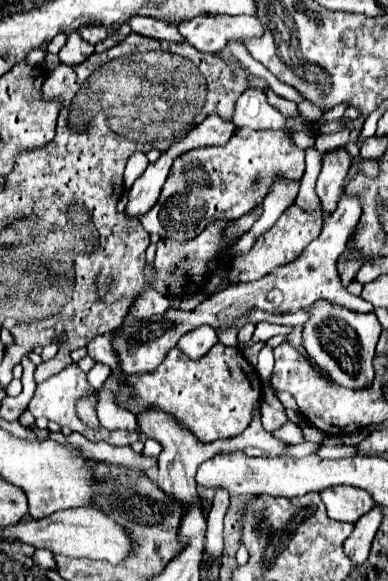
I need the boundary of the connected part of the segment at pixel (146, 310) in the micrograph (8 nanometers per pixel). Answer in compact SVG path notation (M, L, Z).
M150 234L151 243L147 247L147 265L143 269L143 277L145 277L145 285L141 295L137 295L137 299L133 301L133 307L129 307L129 313L123 321L123 327L129 323L135 323L139 319L149 319L155 313L165 313L169 309L169 299L165 295L161 295L153 285L157 279L157 271L153 267L153 259L155 259L155 247L160 240L159 235Z

